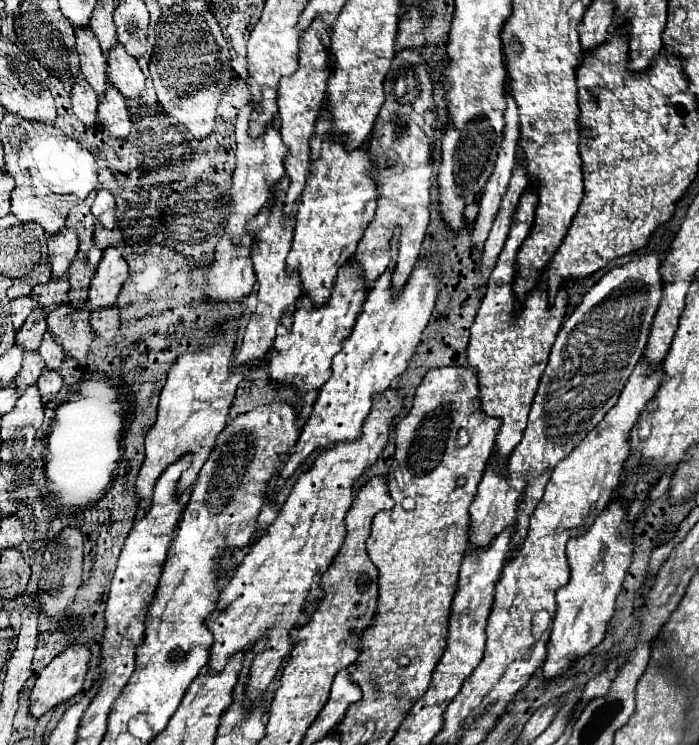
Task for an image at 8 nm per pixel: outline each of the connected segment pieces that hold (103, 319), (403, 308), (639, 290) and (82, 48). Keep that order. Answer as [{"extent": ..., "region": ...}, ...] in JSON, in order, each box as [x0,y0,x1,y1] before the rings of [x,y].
[{"extent":[91,307,121,339],"region":[[[99,307],[97,311],[91,311],[91,325],[95,331],[97,339],[113,339],[121,327],[121,317],[119,317],[119,307]]]},{"extent":[277,227,437,493],"region":[[[396,227],[390,241],[391,264],[375,281],[373,289],[369,289],[363,313],[359,315],[351,337],[343,341],[343,349],[333,357],[333,375],[317,395],[313,413],[295,445],[295,451],[281,471],[281,479],[277,481],[277,493],[313,451],[333,447],[341,441],[353,441],[361,435],[363,421],[373,407],[373,395],[387,391],[407,371],[409,361],[417,351],[417,345],[421,343],[421,335],[431,319],[431,311],[437,299],[437,265],[431,259],[421,257],[407,285],[403,287],[399,297],[395,297],[391,289],[391,275],[398,252],[399,235],[400,229]]]},{"extent":[469,253,663,561],"region":[[[651,253],[623,267],[611,269],[591,287],[583,297],[583,303],[563,323],[531,405],[525,437],[509,457],[509,477],[501,475],[495,457],[483,473],[469,509],[471,547],[477,547],[477,543],[489,543],[489,539],[505,527],[515,527],[513,547],[509,549],[507,561],[513,557],[513,551],[521,547],[521,539],[525,539],[529,531],[529,517],[541,501],[545,483],[553,473],[551,469],[565,459],[573,447],[577,447],[577,443],[597,427],[605,417],[605,411],[617,403],[621,387],[625,387],[633,367],[643,357],[651,321],[663,295],[659,265],[661,261],[657,253]]]},{"extent":[75,27,107,95],"region":[[[85,27],[85,31],[75,29],[75,37],[77,37],[81,73],[85,75],[87,83],[97,91],[97,95],[103,95],[107,81],[107,57],[101,51],[91,27]]]}]

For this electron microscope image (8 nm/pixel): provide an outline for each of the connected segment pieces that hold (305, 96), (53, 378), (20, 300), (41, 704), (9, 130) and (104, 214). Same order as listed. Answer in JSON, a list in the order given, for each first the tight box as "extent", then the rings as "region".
[{"extent":[277,19,331,217],"region":[[[315,19],[313,25],[301,35],[299,41],[299,69],[289,75],[289,77],[281,77],[279,87],[277,87],[277,105],[279,105],[279,131],[281,131],[281,139],[287,145],[289,153],[285,157],[285,171],[289,177],[289,189],[287,189],[287,197],[285,197],[285,205],[287,209],[283,209],[285,217],[291,217],[293,213],[293,205],[297,203],[303,187],[305,187],[305,177],[309,171],[309,141],[311,135],[315,131],[315,121],[319,117],[319,111],[325,103],[325,89],[327,89],[327,79],[331,75],[331,67],[329,67],[329,33],[325,29],[325,25],[321,23],[321,19]]]},{"extent":[37,369,63,401],"region":[[[45,369],[45,371],[41,373],[37,385],[39,385],[39,389],[41,389],[43,399],[45,399],[45,401],[51,401],[51,399],[57,397],[57,393],[59,393],[59,389],[61,389],[61,385],[63,385],[63,379],[61,379],[59,371],[49,371],[49,369]]]},{"extent":[13,297,35,331],"region":[[[17,297],[13,301],[13,325],[15,325],[15,331],[21,329],[21,323],[25,323],[25,319],[33,311],[33,307],[35,307],[35,303],[33,303],[31,297]]]},{"extent":[29,645,91,717],"region":[[[71,645],[57,655],[37,677],[29,697],[29,713],[41,717],[53,707],[69,701],[83,689],[91,651],[85,645]]]},{"extent":[1,115,97,235],"region":[[[7,115],[1,121],[3,149],[5,149],[5,167],[9,175],[15,177],[15,189],[11,191],[11,211],[19,221],[35,221],[45,233],[55,235],[65,227],[65,217],[69,209],[87,199],[87,195],[97,187],[97,163],[89,149],[81,147],[79,141],[67,137],[61,129],[53,129],[51,125],[23,119],[19,123],[7,121]]]},{"extent":[93,191,115,229],"region":[[[99,191],[95,201],[93,201],[93,215],[99,219],[101,225],[105,225],[107,229],[115,227],[115,197],[109,191]]]}]

